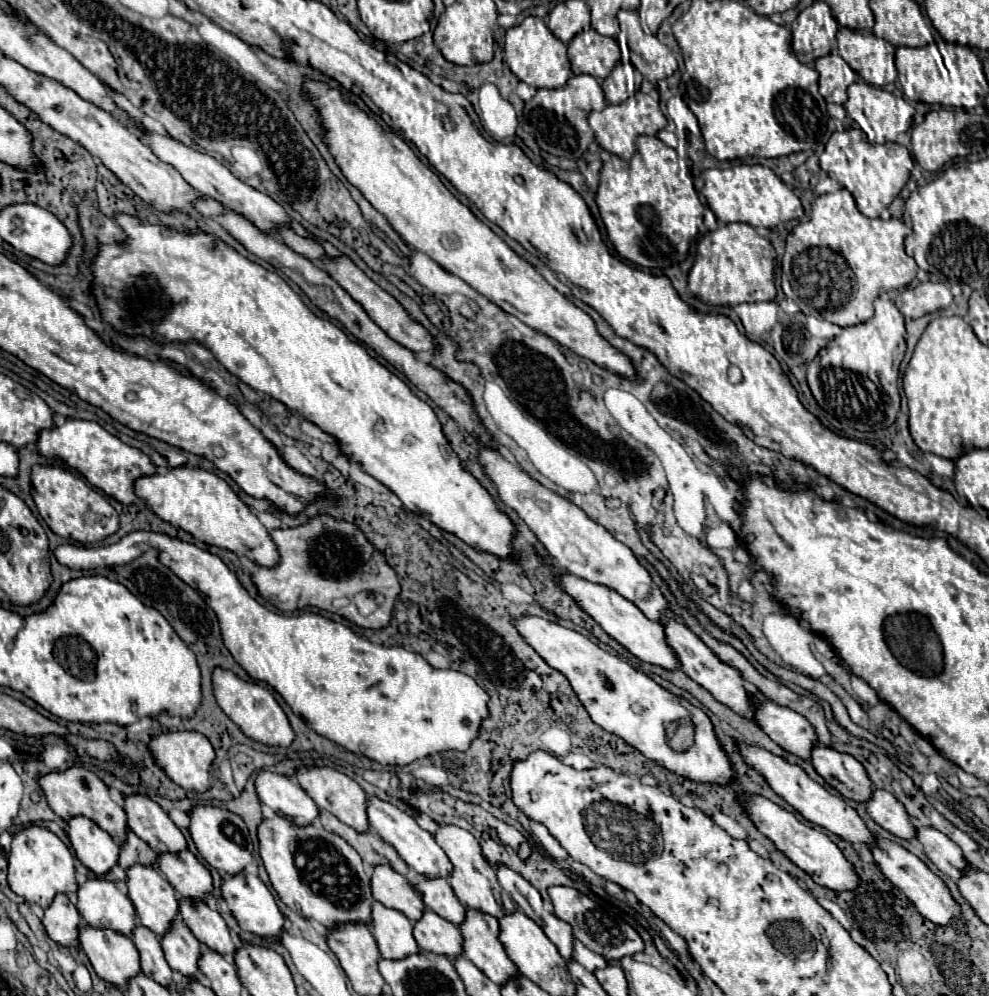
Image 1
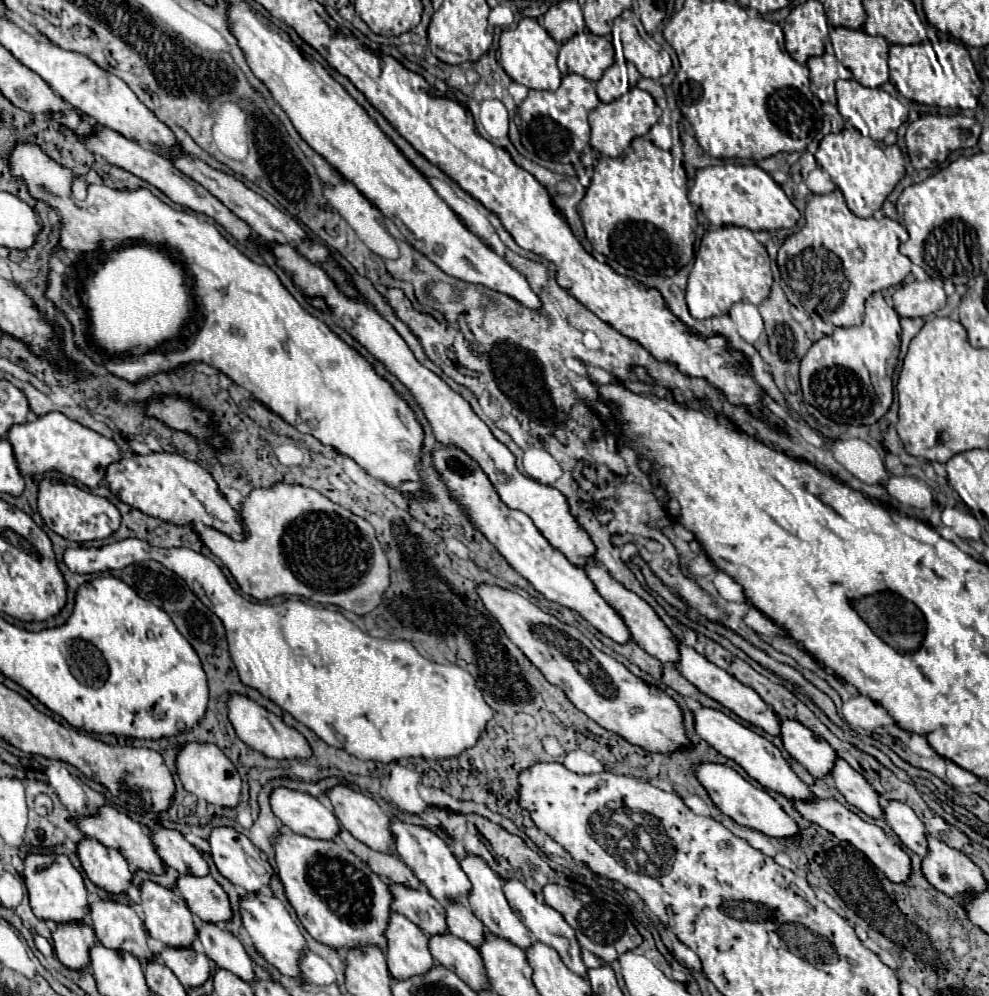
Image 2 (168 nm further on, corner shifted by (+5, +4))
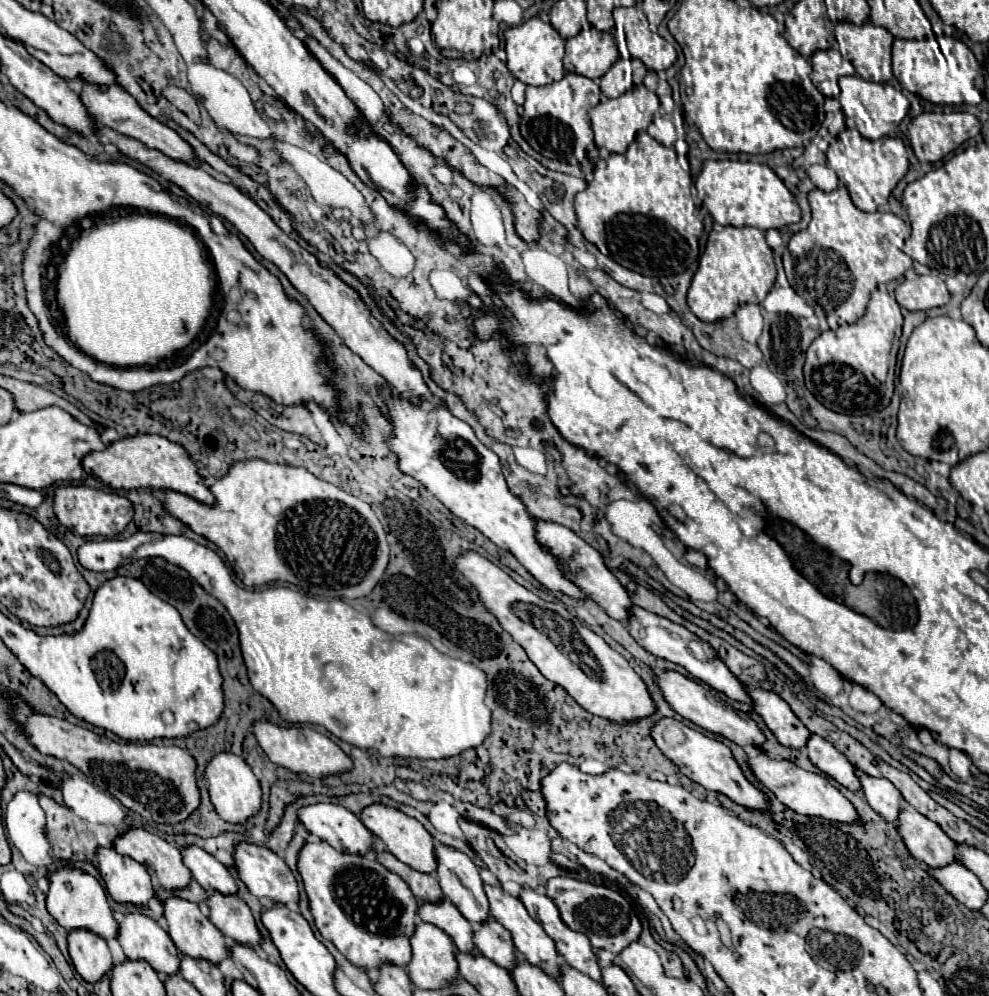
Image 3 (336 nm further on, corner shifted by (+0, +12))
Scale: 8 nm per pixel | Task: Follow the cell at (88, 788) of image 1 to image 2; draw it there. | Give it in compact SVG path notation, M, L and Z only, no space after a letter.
M110 806L100 808L98 816L86 816L86 818L76 818L76 824L80 826L80 830L88 836L98 840L100 844L104 844L106 848L114 848L118 852L122 852L122 856L126 858L126 862L130 864L132 870L144 870L148 874L164 874L164 860L158 856L152 836L146 834L142 830L142 826L138 822L134 822L132 818L128 818L126 814L116 812Z

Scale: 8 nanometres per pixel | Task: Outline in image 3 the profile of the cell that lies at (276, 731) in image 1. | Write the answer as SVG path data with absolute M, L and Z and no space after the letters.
M255 720L253 722L253 732L255 738L259 742L259 746L265 750L265 754L269 756L271 762L285 766L297 774L307 774L313 778L323 778L329 774L339 774L345 770L351 770L351 760L347 754L343 754L343 750L329 740L325 734L311 730L311 728L283 728L273 724L271 720Z

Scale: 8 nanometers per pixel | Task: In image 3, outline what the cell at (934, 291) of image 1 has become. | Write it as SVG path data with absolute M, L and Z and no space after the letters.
M935 274L903 280L895 288L895 296L897 296L899 306L903 306L907 310L937 308L937 306L947 304L951 298L945 282L941 278L937 278Z

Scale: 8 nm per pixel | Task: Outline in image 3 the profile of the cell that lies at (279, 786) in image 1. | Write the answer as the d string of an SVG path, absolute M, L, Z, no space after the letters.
M317 802L301 806L299 822L321 840L329 842L333 848L351 854L363 854L375 848L375 836L363 826L359 816L333 802Z

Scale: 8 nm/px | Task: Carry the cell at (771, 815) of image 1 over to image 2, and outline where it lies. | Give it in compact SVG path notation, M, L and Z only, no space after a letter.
M702 762L694 768L694 776L698 778L698 782L706 788L708 796L712 798L712 802L716 804L716 808L730 816L734 822L738 822L740 826L748 826L754 828L766 836L776 836L776 838L784 838L784 836L794 836L798 832L796 822L780 808L780 804L770 798L764 790L754 788L748 780L744 780L734 768L726 766L726 764L712 764L712 762Z

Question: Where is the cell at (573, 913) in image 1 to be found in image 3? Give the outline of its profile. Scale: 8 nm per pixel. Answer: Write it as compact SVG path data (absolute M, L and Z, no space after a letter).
M557 876L547 882L547 896L557 904L563 922L571 930L585 934L591 940L593 948L603 948L611 950L613 954L619 954L623 948L635 942L643 930L631 904L619 892L609 890L605 886L595 886L575 878Z

